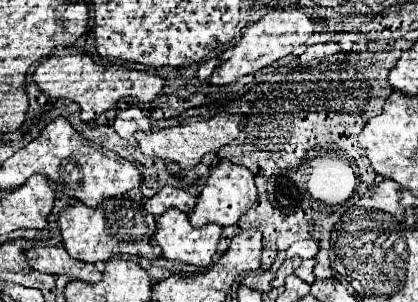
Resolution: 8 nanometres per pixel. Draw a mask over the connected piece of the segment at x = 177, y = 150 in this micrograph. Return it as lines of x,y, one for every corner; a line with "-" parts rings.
218,113
212,119
202,119
202,121
194,121
188,125
178,125
178,127
166,127
166,129
158,129
158,131
136,131
134,133
140,149
144,151
144,155
152,155
152,157
160,157
160,159
170,159
174,163
178,163
182,169
190,169
194,165
198,165
198,161
202,159
202,155
220,149
222,145
228,145
230,141
234,141
238,137
238,117
230,115
230,113

